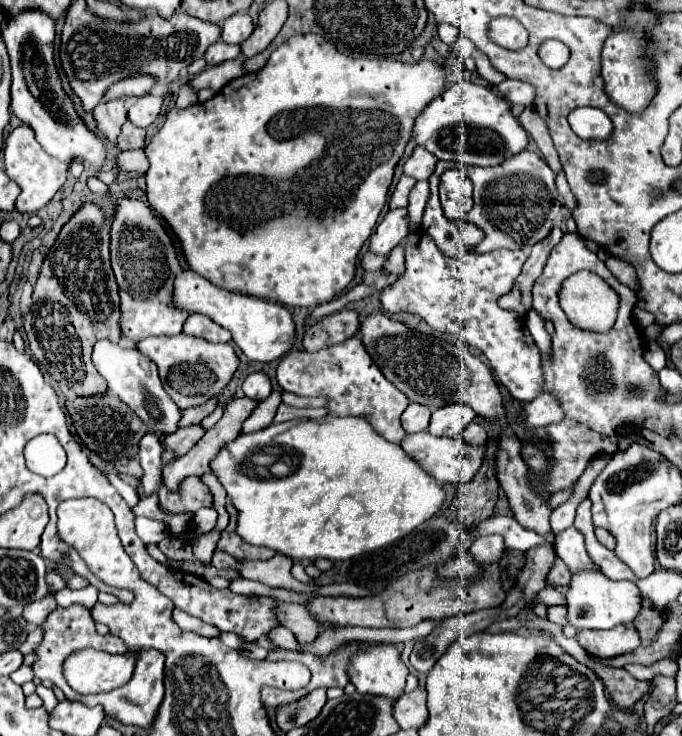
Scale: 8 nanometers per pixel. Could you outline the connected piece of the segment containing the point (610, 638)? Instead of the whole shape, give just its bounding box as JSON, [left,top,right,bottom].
[578,626,640,658]

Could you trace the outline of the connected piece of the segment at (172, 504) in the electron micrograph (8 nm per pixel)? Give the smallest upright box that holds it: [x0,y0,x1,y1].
[158,476,214,514]

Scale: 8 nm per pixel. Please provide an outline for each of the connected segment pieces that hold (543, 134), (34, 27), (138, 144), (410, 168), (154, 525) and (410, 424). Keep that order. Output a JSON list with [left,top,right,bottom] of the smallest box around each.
[[520,108,560,172],[2,10,106,166],[118,122,146,150],[404,146,436,180],[134,516,169,545],[402,404,430,434]]

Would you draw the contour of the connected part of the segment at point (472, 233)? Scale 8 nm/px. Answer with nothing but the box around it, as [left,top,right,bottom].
[460,222,484,248]

